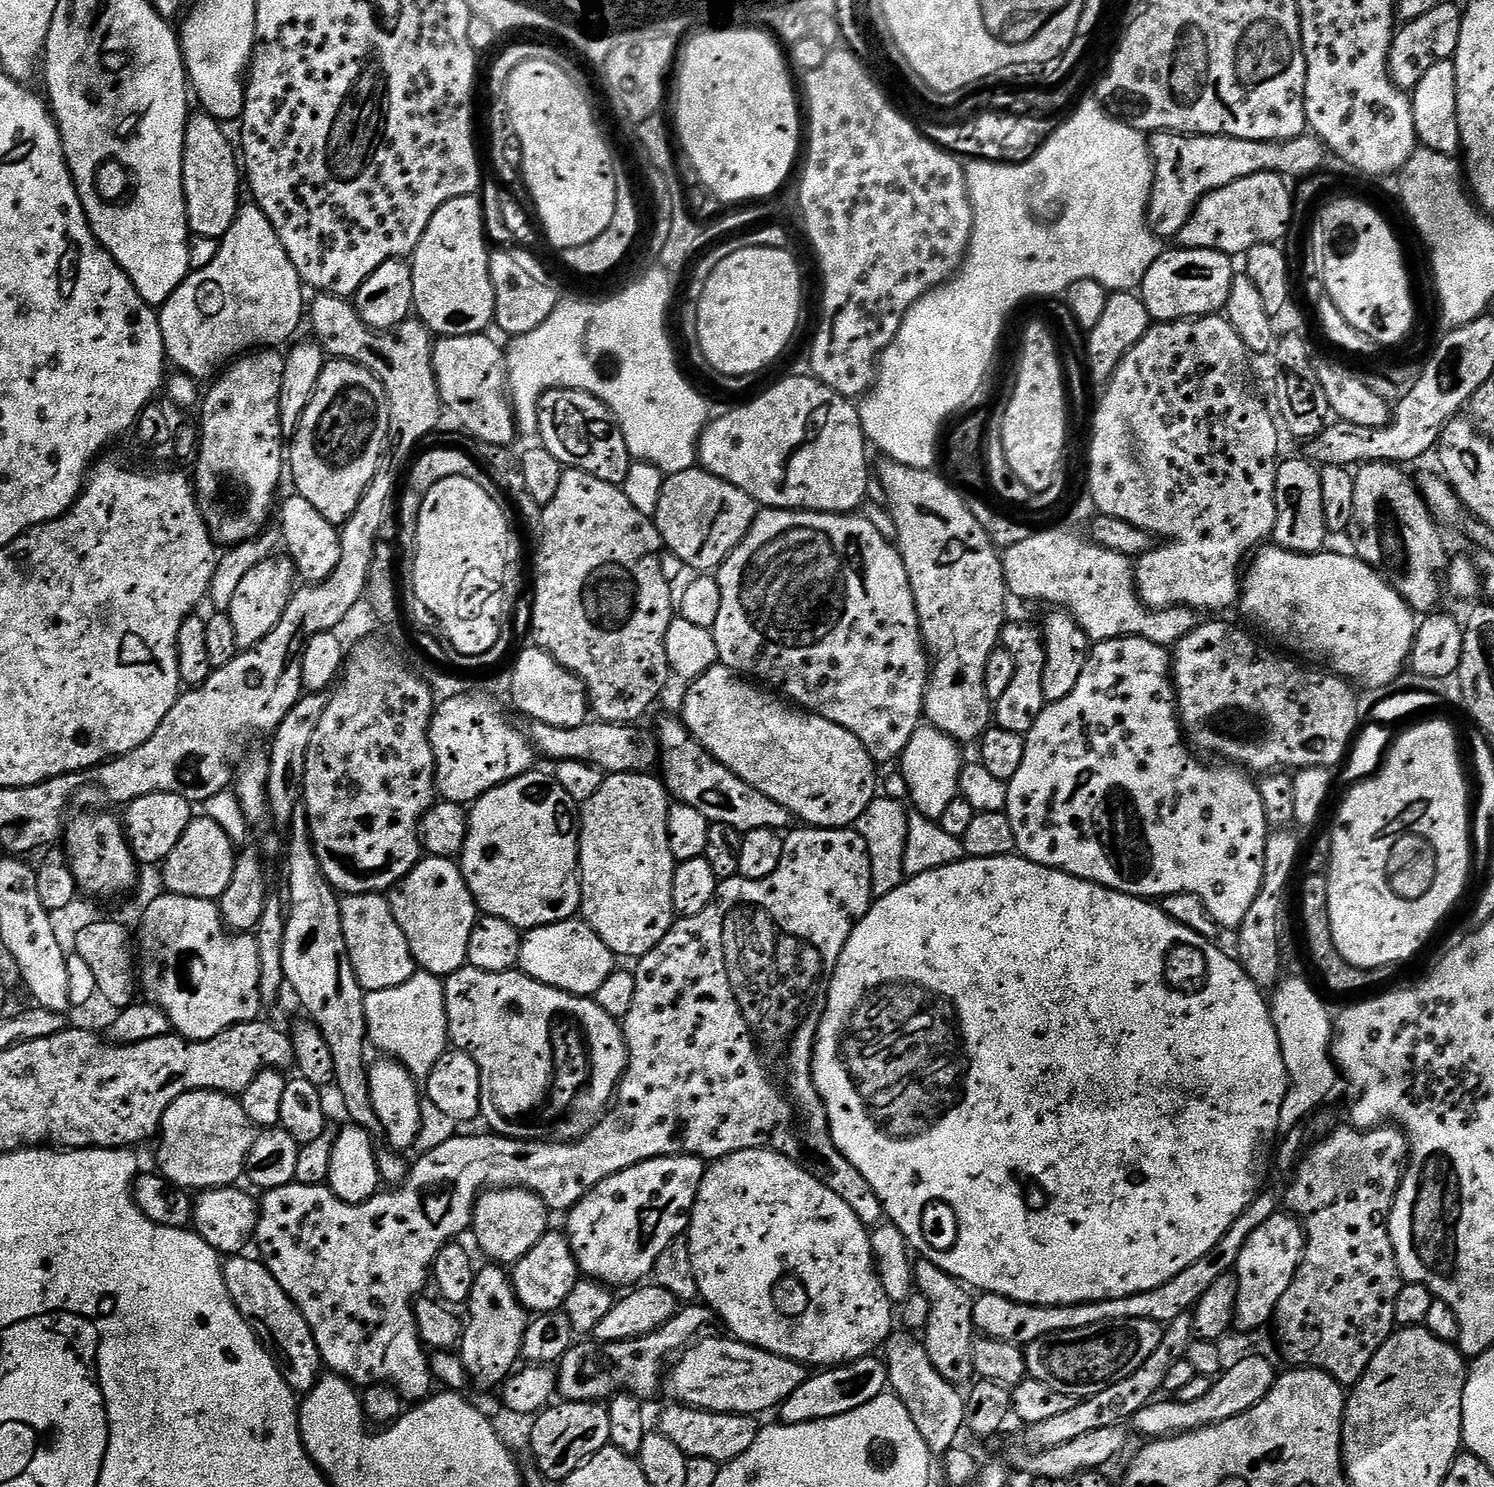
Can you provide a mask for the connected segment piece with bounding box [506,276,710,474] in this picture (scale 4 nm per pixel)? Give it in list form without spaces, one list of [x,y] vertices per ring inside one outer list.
[[[656,276],[656,280],[648,280],[648,284],[641,284],[638,280],[630,284],[629,288],[622,289],[617,296],[612,296],[609,300],[561,299],[556,305],[554,314],[550,314],[550,318],[546,318],[546,322],[542,322],[542,326],[530,330],[530,334],[522,334],[521,336],[515,337],[515,339],[509,343],[512,345],[507,345],[508,391],[512,401],[512,411],[516,417],[516,426],[521,433],[535,433],[537,429],[539,429],[538,410],[540,408],[540,400],[544,397],[544,393],[549,392],[551,388],[573,388],[574,390],[582,390],[592,396],[596,396],[612,411],[613,416],[615,416],[618,423],[620,423],[620,429],[626,438],[626,446],[633,461],[644,461],[648,464],[652,464],[663,474],[690,470],[691,468],[697,467],[700,436],[704,432],[705,424],[709,423],[710,415],[708,416],[707,402],[688,385],[687,378],[680,373],[680,368],[676,365],[676,352],[672,349],[671,342],[668,341],[667,330],[664,329],[664,319],[668,316],[668,303],[671,302],[672,294],[674,294],[674,284],[664,284],[664,280],[660,280],[660,276]]]

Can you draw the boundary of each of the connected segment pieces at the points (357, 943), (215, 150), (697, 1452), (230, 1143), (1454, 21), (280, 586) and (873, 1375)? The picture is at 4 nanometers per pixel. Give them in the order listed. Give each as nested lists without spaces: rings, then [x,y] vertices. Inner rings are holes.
[[[375,892],[345,895],[340,900],[340,910],[350,962],[365,993],[402,986],[402,982],[417,972],[418,965],[412,956],[410,942],[406,942],[406,934],[402,934],[402,926],[398,926],[394,918],[392,905],[383,895]]]
[[[196,110],[189,115],[188,118],[188,125],[186,126],[186,138],[184,139],[184,165],[182,166],[182,178],[184,179],[184,197],[186,198],[186,214],[188,215],[188,226],[192,236],[205,236],[206,238],[214,238],[215,240],[220,240],[228,231],[230,230],[230,226],[234,226],[234,222],[236,221],[236,217],[240,215],[240,210],[242,207],[242,201],[240,201],[240,184],[242,188],[242,164],[241,161],[238,159],[238,152],[237,149],[234,147],[232,149],[232,144],[228,141],[228,136],[226,133],[223,132],[221,121],[214,119],[214,117],[209,116],[207,112],[203,110]]]
[[[679,1402],[669,1405],[660,1416],[658,1430],[689,1458],[710,1458],[715,1464],[723,1466],[729,1460],[746,1454],[746,1450],[754,1446],[754,1438],[760,1433],[761,1425],[756,1424],[756,1416],[736,1416],[733,1412],[703,1412],[701,1408],[689,1408],[687,1404]]]
[[[203,1088],[177,1098],[160,1120],[160,1175],[171,1184],[189,1190],[226,1188],[245,1175],[250,1146],[257,1133],[246,1118],[239,1099],[227,1092],[211,1092]]]
[[[1445,2],[1427,11],[1417,19],[1403,23],[1392,37],[1392,49],[1388,55],[1388,73],[1392,81],[1402,89],[1415,90],[1422,82],[1422,74],[1440,60],[1452,60],[1456,54],[1458,38],[1461,36],[1460,6]]]
[[[273,558],[254,566],[250,574],[239,584],[234,594],[234,602],[230,602],[227,613],[234,622],[234,634],[238,637],[238,646],[243,650],[252,648],[278,626],[278,618],[286,610],[294,589],[298,584],[296,565],[288,558]]]
[[[879,1355],[864,1356],[861,1360],[852,1360],[848,1364],[825,1367],[809,1375],[808,1379],[794,1390],[778,1405],[779,1423],[805,1424],[815,1420],[829,1420],[842,1414],[850,1414],[850,1410],[858,1410],[858,1406],[866,1406],[866,1402],[874,1402],[885,1395],[889,1387],[887,1365]]]

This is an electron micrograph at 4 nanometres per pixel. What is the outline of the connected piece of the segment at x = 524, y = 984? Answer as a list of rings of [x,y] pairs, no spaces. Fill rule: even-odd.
[[[471,966],[460,968],[454,974],[450,974],[444,980],[444,997],[446,998],[446,1018],[448,1019],[448,1039],[453,1049],[470,1054],[470,1058],[474,1058],[474,1062],[478,1062],[480,1073],[482,1074],[482,1102],[480,1103],[480,1116],[489,1124],[491,1131],[497,1136],[511,1136],[514,1140],[554,1140],[557,1142],[567,1142],[570,1140],[580,1140],[593,1128],[598,1121],[604,1117],[610,1105],[613,1103],[614,1097],[618,1091],[620,1079],[623,1078],[625,1070],[628,1068],[628,1047],[624,1041],[624,1029],[610,1014],[606,1014],[606,1010],[602,1010],[602,1006],[598,1006],[595,999],[587,996],[571,996],[568,992],[563,992],[557,988],[546,986],[542,982],[532,980],[526,973],[513,970],[510,972],[487,972],[486,970],[478,970]]]

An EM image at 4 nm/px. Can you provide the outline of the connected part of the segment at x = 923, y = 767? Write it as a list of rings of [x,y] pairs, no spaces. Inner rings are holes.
[[[922,724],[911,736],[900,759],[900,775],[907,784],[908,797],[913,809],[928,820],[939,821],[950,802],[959,797],[961,770],[964,758],[961,745],[945,732]]]

